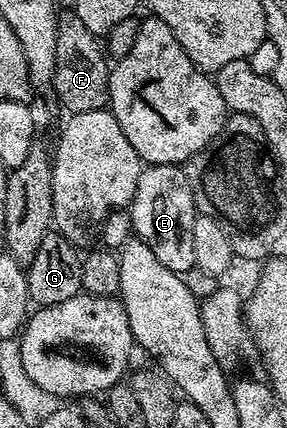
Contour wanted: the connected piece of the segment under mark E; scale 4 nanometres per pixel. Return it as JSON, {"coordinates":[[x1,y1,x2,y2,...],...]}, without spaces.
{"coordinates":[[174,163,145,166,138,177,138,189,132,198,130,210,135,238,150,245,154,257,158,257,166,269,185,273,195,268,192,230,198,212,183,166]]}

